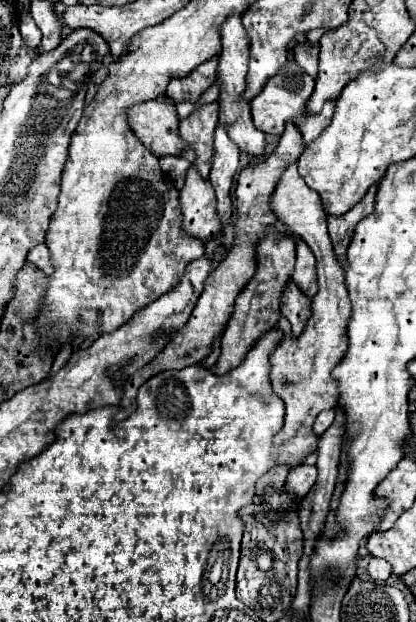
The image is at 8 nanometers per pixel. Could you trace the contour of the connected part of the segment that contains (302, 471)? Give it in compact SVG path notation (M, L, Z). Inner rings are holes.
M303 464L303 466L297 466L297 468L293 468L289 472L285 488L289 492L293 492L295 496L303 498L311 490L311 486L315 484L315 480L317 480L317 468Z

